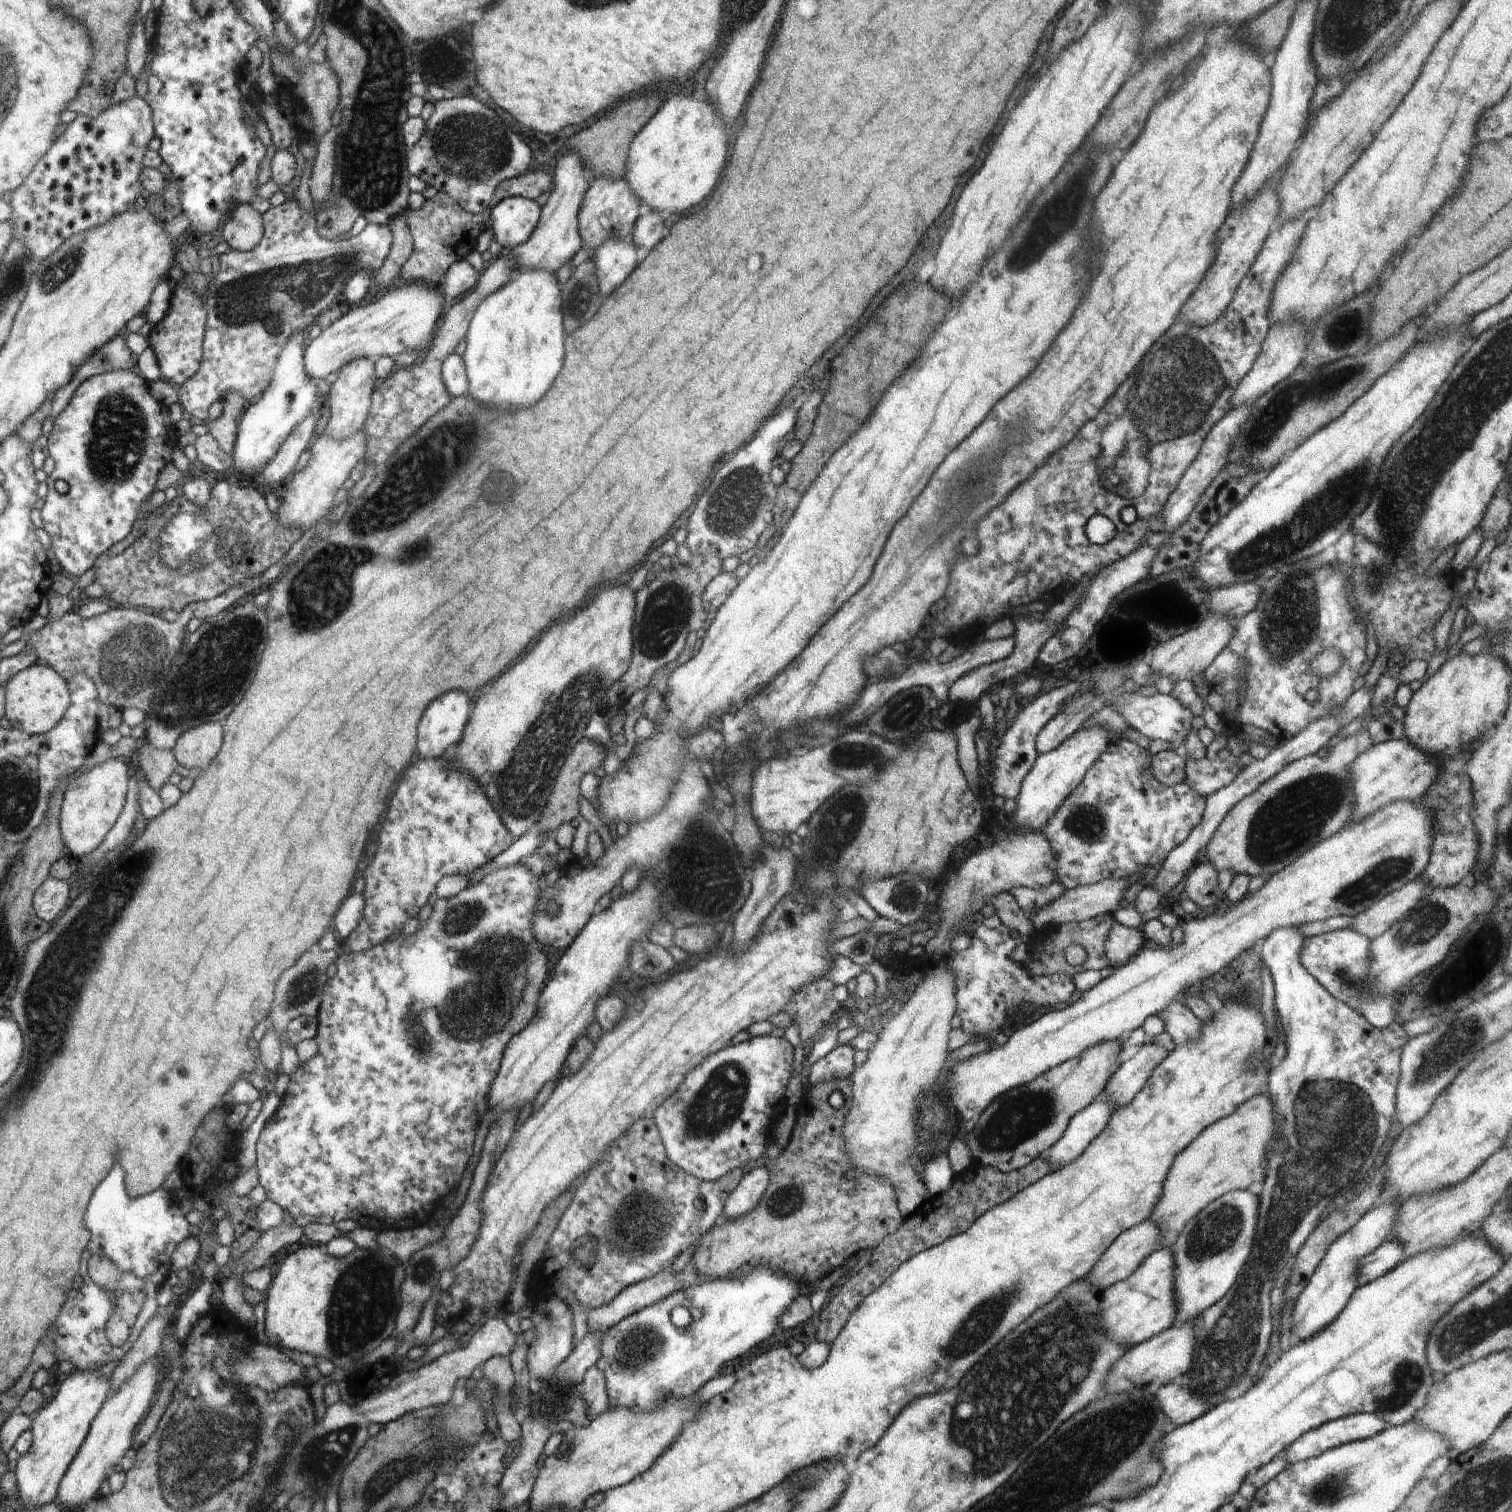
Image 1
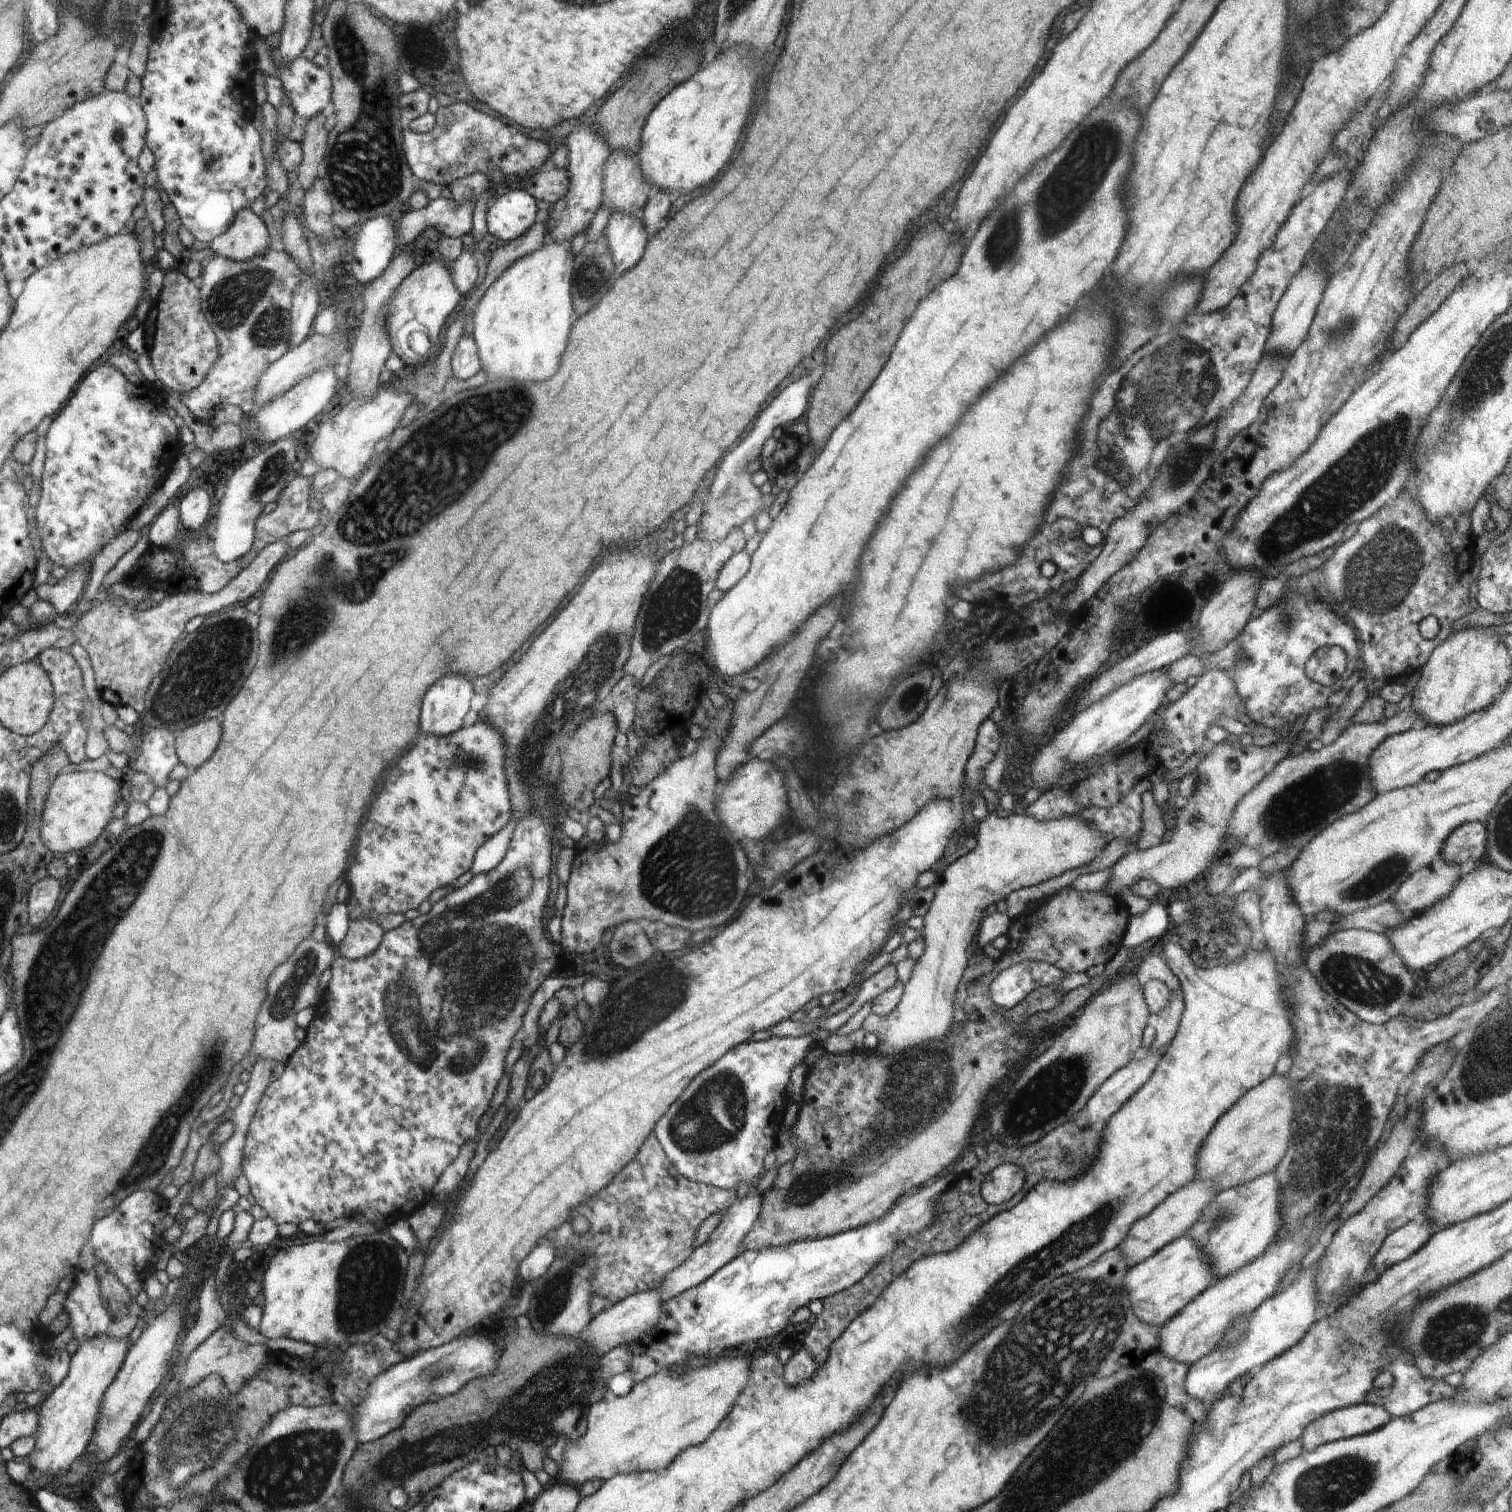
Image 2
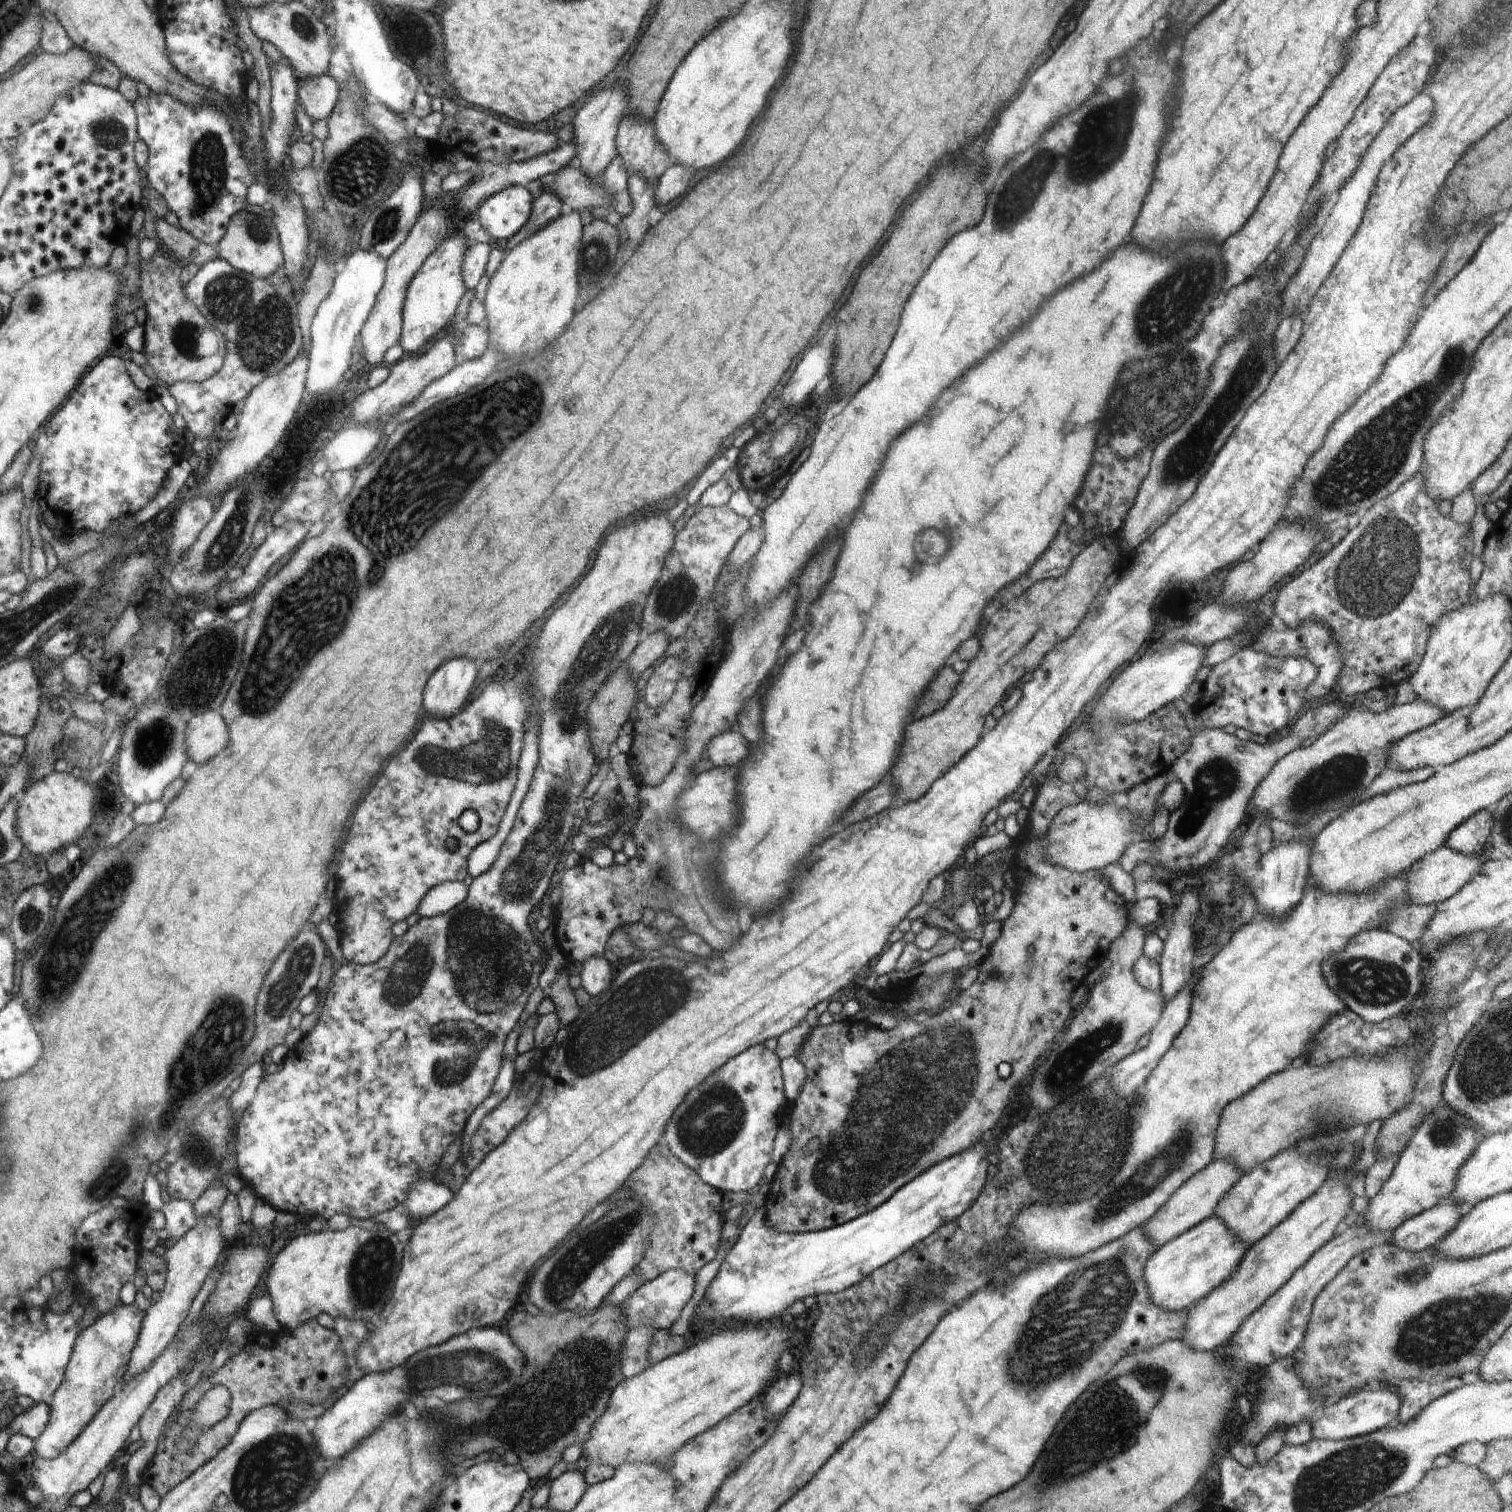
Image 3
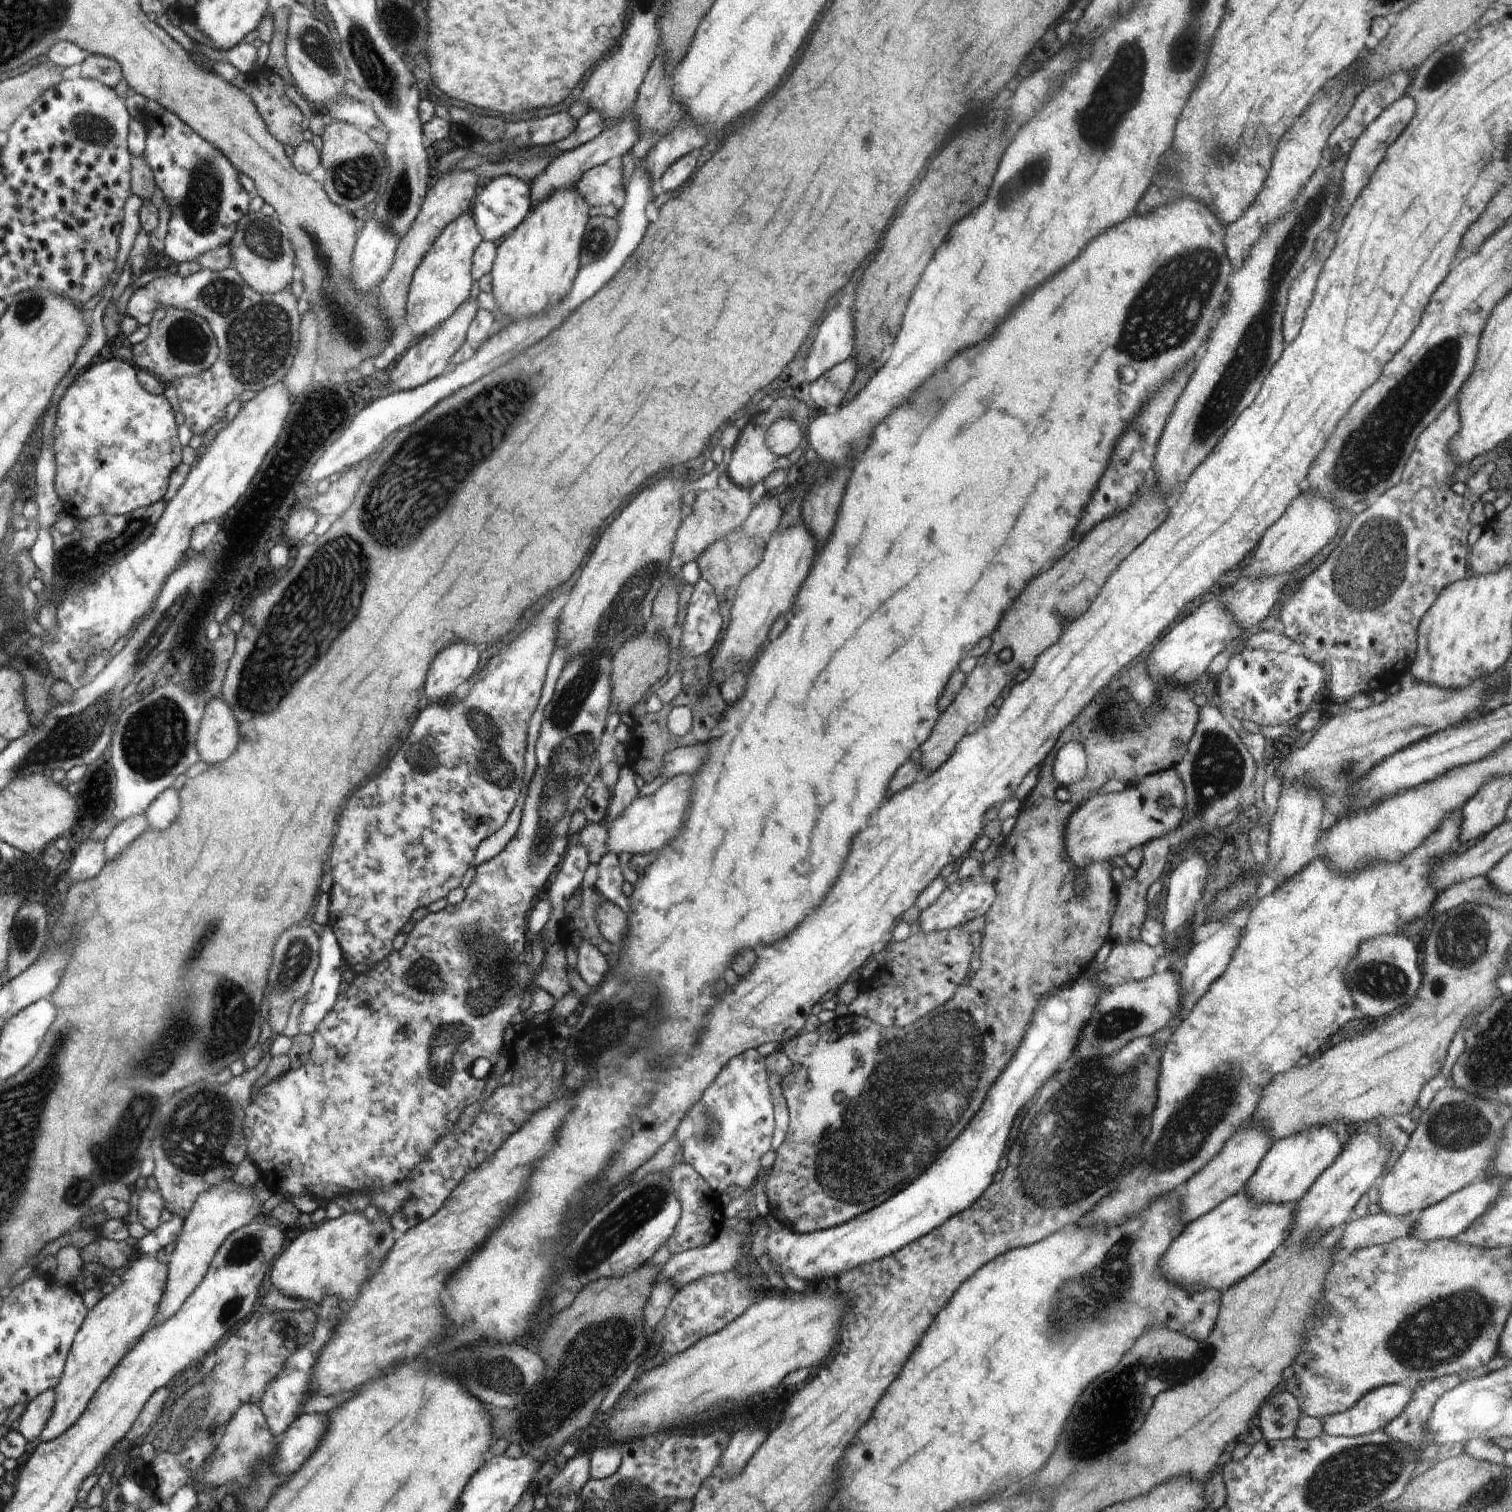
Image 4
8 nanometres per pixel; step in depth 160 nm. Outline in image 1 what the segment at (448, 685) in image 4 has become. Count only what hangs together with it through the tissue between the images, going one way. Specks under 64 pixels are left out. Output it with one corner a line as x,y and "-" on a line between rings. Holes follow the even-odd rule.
450,692
438,698
426,718
422,718
422,730
418,730
418,752
422,758
440,759
444,750
456,744
465,732
470,698
462,692

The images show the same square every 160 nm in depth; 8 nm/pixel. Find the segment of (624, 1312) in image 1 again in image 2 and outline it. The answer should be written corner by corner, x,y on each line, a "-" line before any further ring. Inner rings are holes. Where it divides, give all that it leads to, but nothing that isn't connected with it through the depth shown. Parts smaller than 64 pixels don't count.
755,1186
751,1187
750,1192
744,1198
737,1199
722,1213
719,1224
716,1226
709,1239
700,1247
693,1250
692,1256
684,1261
676,1269
671,1270
658,1284
657,1288
661,1295
661,1300
666,1302
681,1292
689,1288
702,1284
707,1278
710,1278
717,1270
720,1270
727,1262
730,1262
738,1253
742,1251
741,1240
745,1234
752,1228
757,1221
762,1202
762,1193
760,1194

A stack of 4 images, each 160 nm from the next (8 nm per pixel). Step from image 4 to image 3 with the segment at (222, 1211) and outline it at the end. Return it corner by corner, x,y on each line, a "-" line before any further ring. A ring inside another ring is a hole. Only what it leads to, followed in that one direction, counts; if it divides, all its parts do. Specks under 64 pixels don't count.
217,1216
198,1219
198,1224
183,1237
163,1246
161,1253
167,1263
164,1289
161,1291
158,1302
151,1304
145,1312
144,1324
141,1326
140,1336
137,1338
137,1346
130,1357
129,1368
124,1376
124,1381
138,1377
145,1370
148,1370
170,1346
170,1342
175,1340
174,1336
178,1332
178,1326
188,1316
192,1300
200,1292
208,1272
216,1266
216,1262
222,1254
223,1236
217,1223

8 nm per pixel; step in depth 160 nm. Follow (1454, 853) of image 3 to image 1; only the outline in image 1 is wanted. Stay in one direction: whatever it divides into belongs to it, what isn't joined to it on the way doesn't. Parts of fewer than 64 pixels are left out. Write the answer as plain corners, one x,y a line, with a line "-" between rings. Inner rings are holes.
1420,878
1406,883
1372,904
1370,908
1358,913
1351,920
1349,928
1370,940
1378,938
1393,924
1402,920
1417,901
1428,894
1428,891
1425,882

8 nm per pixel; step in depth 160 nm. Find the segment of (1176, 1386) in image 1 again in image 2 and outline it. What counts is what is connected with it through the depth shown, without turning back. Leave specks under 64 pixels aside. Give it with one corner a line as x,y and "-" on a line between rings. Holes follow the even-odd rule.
1316,1262
1308,1269
1301,1268
1288,1288
1272,1295
1265,1302
1261,1302
1260,1306
1251,1312
1247,1333
1234,1347
1224,1351
1216,1349
1189,1366
1186,1378
1184,1378
1184,1392
1190,1398
1203,1402
1206,1412
1215,1404
1214,1398
1230,1394
1229,1384
1232,1381
1238,1377
1250,1376
1263,1364
1274,1360
1289,1348
1297,1345
1310,1330
1319,1314
1315,1290
1318,1265
1319,1262

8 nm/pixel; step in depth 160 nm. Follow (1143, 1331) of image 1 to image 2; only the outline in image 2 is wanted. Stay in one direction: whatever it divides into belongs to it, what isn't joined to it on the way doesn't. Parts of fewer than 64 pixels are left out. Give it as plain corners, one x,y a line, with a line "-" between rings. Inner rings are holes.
1184,1235
1157,1250
1150,1258
1130,1267
1123,1285
1136,1318
1148,1326
1161,1327
1203,1293
1214,1280
1215,1275
1201,1247

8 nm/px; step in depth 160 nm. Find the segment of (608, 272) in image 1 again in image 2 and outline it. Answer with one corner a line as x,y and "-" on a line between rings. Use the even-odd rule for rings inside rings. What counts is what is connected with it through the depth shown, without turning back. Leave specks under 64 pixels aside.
619,212
609,216
604,234
613,263
616,264
616,274
626,272
640,262
646,246
646,231
639,216

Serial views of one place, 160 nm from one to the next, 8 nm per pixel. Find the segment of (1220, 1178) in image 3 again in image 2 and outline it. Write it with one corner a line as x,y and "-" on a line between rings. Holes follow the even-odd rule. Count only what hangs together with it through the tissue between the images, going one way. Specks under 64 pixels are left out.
1192,1181
1166,1197
1150,1214
1134,1222
1128,1229
1126,1238
1117,1246
1128,1266
1137,1265
1139,1262
1150,1258
1153,1253
1172,1242
1175,1238
1186,1235
1187,1230
1198,1220
1201,1210
1205,1209
1208,1201
1216,1192
1218,1191
1213,1188
1211,1181

